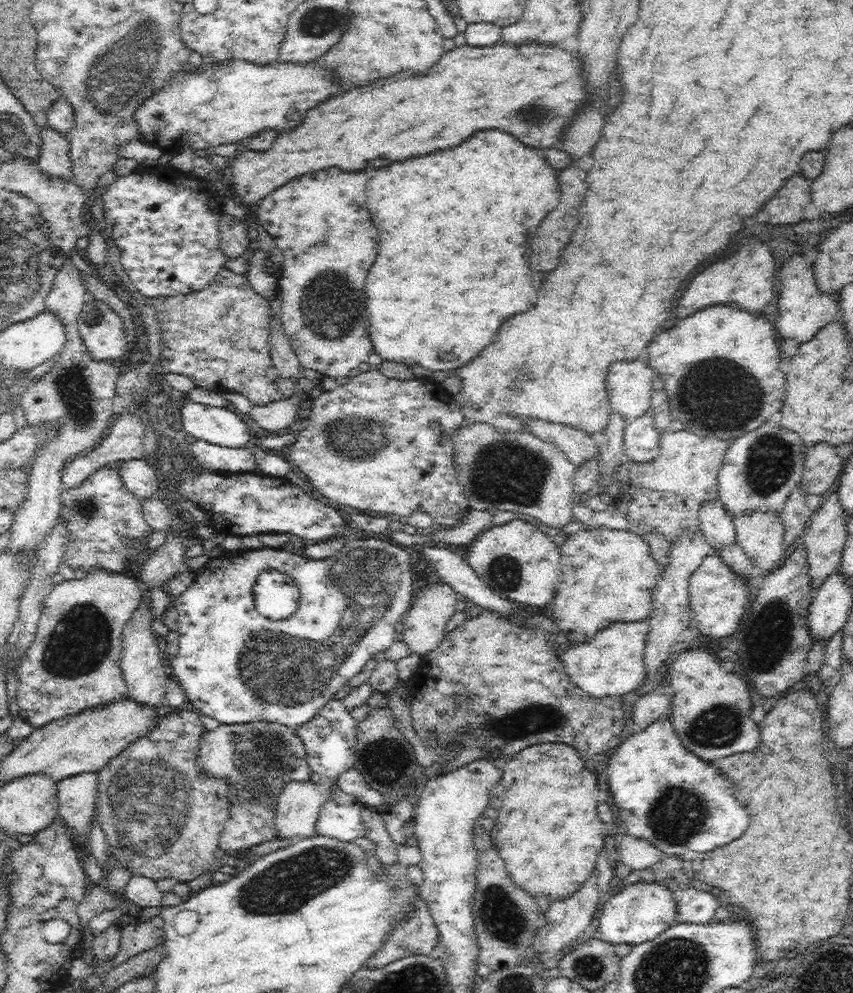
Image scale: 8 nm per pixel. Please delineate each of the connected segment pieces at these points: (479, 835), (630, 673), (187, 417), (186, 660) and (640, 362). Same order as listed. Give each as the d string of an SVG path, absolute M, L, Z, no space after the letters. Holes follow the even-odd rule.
M491 807L476 821L474 835L479 852L478 886L475 892L475 933L479 938L479 962L492 970L512 968L513 965L533 964L542 954L535 946L535 938L548 926L547 913L540 910L530 890L516 884L495 848L493 830L498 811Z
M649 617L636 621L614 621L601 630L588 644L574 644L563 654L563 663L571 681L595 698L621 696L635 691L647 674L645 648L649 633Z
M188 401L181 409L181 422L183 429L191 440L204 440L209 444L217 446L241 448L244 447L251 438L246 424L229 407L210 406L198 402Z
M344 540L343 544L330 555L328 558L320 560L308 560L302 557L299 552L284 552L276 549L246 551L241 550L234 554L223 554L214 559L210 558L208 562L198 572L196 572L196 580L182 596L175 597L171 600L171 605L177 610L178 615L178 630L179 633L179 651L178 654L168 662L172 666L172 677L178 681L184 688L187 694L187 700L200 710L201 714L211 716L225 725L240 725L244 723L253 723L262 721L267 723L278 723L295 730L298 726L312 720L316 713L334 697L341 687L356 674L365 665L366 661L373 658L377 652L393 652L395 641L394 625L403 620L404 614L413 605L413 601L418 592L414 592L414 582L412 582L412 566L410 566L410 554L400 548L398 544L390 544L384 540ZM264 568L278 568L290 574L290 576L298 583L302 592L300 606L294 616L288 620L280 622L270 622L262 616L258 616L258 612L254 609L252 603L252 588L256 574Z
M645 357L616 360L609 364L605 387L612 411L631 419L650 405L656 371Z

